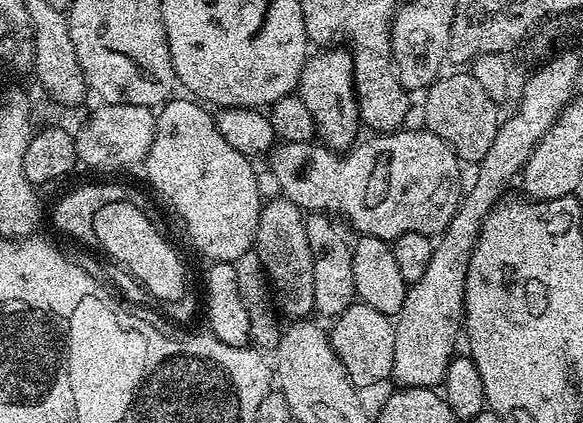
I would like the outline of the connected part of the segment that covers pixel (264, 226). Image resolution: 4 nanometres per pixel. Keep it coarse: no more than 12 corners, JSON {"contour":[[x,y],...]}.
{"contour":[[268,199],[255,258],[289,320],[315,310],[306,215]]}

